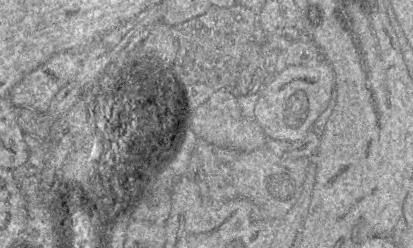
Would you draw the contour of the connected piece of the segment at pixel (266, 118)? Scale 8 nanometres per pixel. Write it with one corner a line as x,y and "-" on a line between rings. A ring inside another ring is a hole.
323,58
314,64
288,66
275,74
255,105
254,120
265,135
276,140
295,142
303,139
327,108
334,88
334,71

